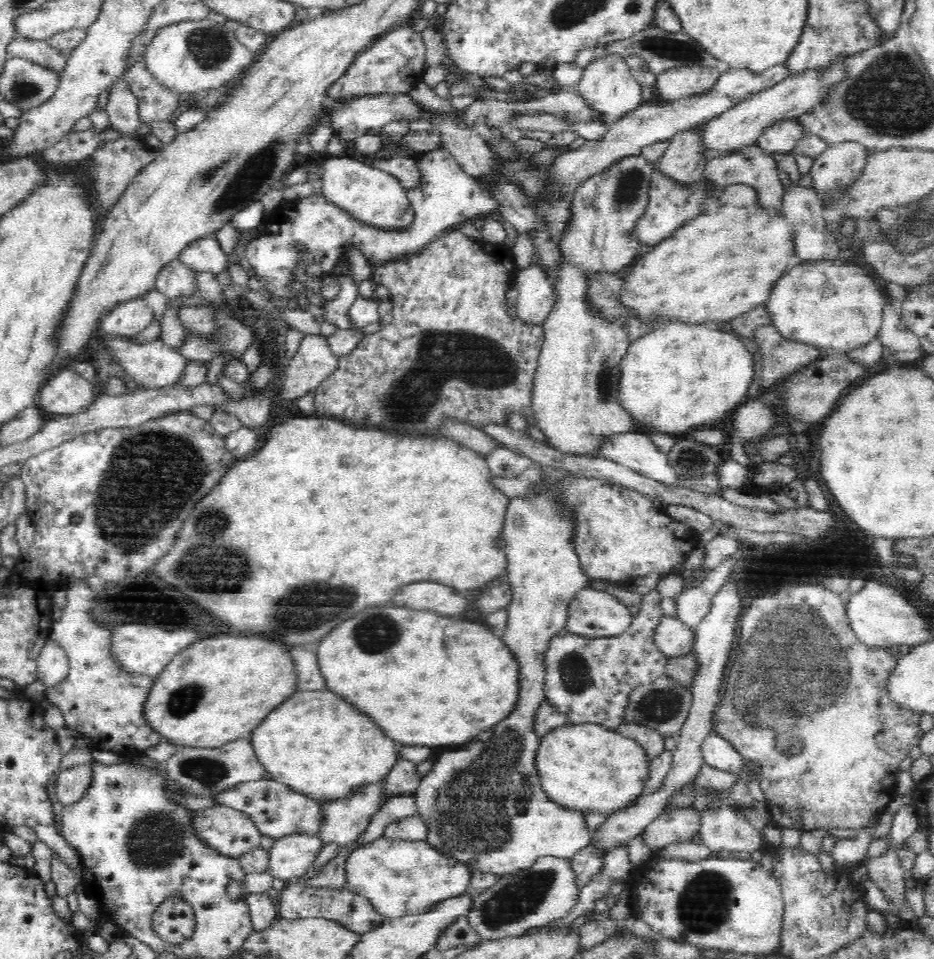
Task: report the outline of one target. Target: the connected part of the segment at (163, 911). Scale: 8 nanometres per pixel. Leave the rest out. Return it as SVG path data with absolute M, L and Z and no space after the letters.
M176 892L165 897L153 912L153 929L164 940L180 943L195 932L194 907Z

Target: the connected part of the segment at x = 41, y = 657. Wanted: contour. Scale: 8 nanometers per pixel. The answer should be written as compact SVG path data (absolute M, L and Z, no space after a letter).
M52 638L48 639L37 658L37 680L46 688L54 688L66 680L68 671L67 652Z

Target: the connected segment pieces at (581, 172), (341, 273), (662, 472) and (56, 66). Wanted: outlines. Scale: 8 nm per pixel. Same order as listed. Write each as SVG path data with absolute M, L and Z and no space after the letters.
M784 64L764 70L764 72L750 72L742 69L722 69L717 81L707 91L686 97L680 100L670 101L665 105L642 104L636 110L628 112L620 120L608 126L608 132L602 140L582 144L577 150L565 150L545 170L545 181L543 191L539 192L537 204L552 204L552 202L570 202L574 189L585 179L596 172L606 168L615 160L624 159L627 156L641 155L644 146L654 142L669 140L676 133L688 131L700 127L703 123L725 110L732 108L735 104L748 100L750 96L764 92L768 88L776 86L788 76Z
M341 265L336 268L334 277L340 283L340 292L335 299L323 306L324 312L315 318L315 321L319 324L322 322L334 324L340 330L356 330L358 325L350 317L350 308L358 295L358 285L353 284L352 281L352 269Z
M626 432L626 434L608 438L608 440L604 442L603 447L600 448L599 456L613 460L620 465L627 466L634 472L647 476L649 479L655 480L657 483L663 484L664 486L683 488L684 490L691 490L692 492L699 492L704 495L710 494L711 489L718 486L715 473L702 474L702 476L696 478L696 480L680 478L672 468L668 466L667 455L658 449L658 446L654 444L648 435L642 433Z
M19 34L9 45L8 54L12 57L29 60L46 70L51 70L58 79L61 78L64 70L66 70L66 64L68 64L69 59L68 56L50 49L46 42L26 39Z

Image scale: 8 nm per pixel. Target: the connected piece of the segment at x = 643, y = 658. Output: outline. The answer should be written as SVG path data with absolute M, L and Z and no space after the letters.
M658 587L650 590L648 594L642 595L638 614L633 616L631 625L620 636L588 639L564 629L552 636L548 641L543 658L544 680L542 688L545 696L544 701L554 707L560 715L566 717L571 724L600 724L612 731L619 730L619 726L624 722L624 712L628 706L628 698L630 698L631 692L666 673L668 659L662 654L654 640L656 626L664 617L660 607L662 599L663 596L660 595Z

